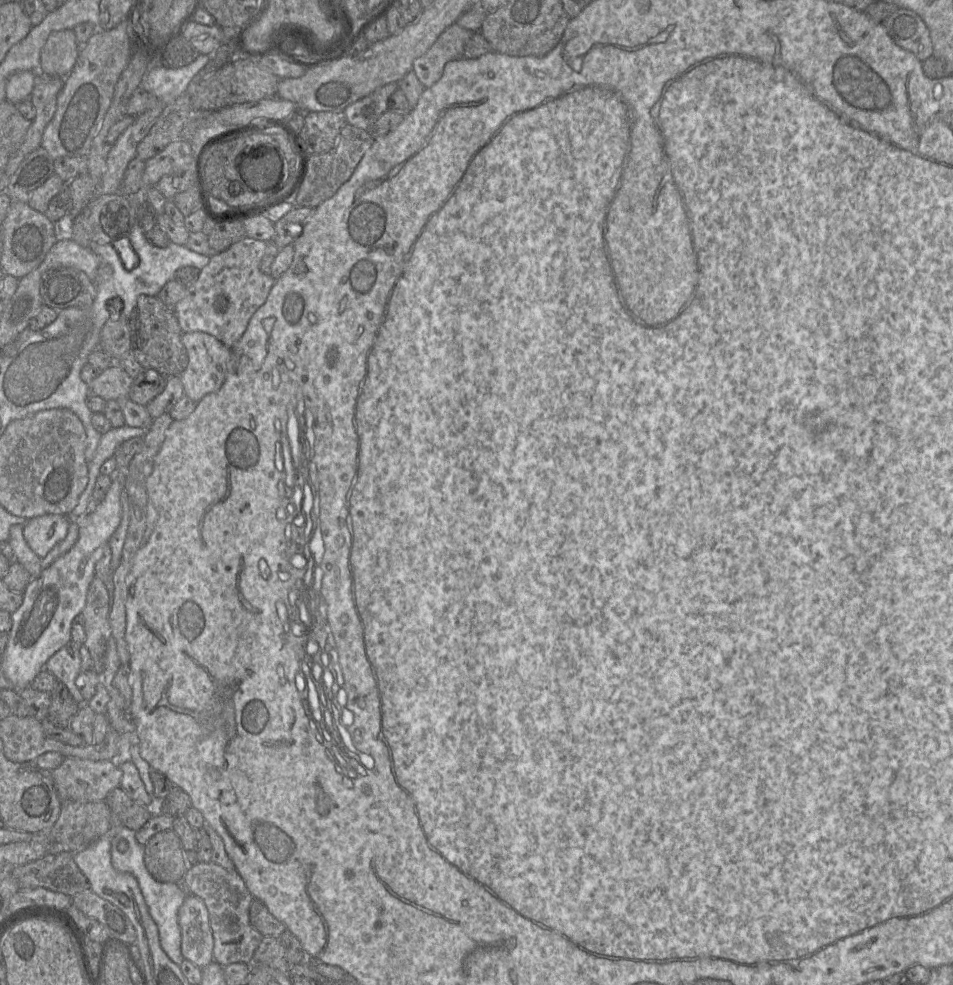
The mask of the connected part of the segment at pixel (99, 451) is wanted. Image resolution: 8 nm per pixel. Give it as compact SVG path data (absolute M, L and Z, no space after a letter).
M128 425L115 428L101 436L93 459L88 463L88 484L93 484L93 488L99 477L100 467L107 460L113 457L117 447L124 441L133 437L144 437L147 429L130 427Z

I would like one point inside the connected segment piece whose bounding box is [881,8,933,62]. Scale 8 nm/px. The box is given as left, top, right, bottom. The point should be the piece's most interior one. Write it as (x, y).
(907, 29)

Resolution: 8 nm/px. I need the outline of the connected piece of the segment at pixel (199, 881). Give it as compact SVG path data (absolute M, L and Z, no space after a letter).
M197 862L190 866L181 885L189 893L200 897L208 910L214 939L213 958L221 966L232 963L251 963L263 935L250 923L249 908L253 896L236 870L226 870L214 862Z

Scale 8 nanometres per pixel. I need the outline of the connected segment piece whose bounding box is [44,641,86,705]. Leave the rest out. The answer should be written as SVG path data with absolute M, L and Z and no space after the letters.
M70 641L49 658L44 669L63 683L73 698L81 705L86 702L75 684L76 677L82 671L80 646L81 644Z

